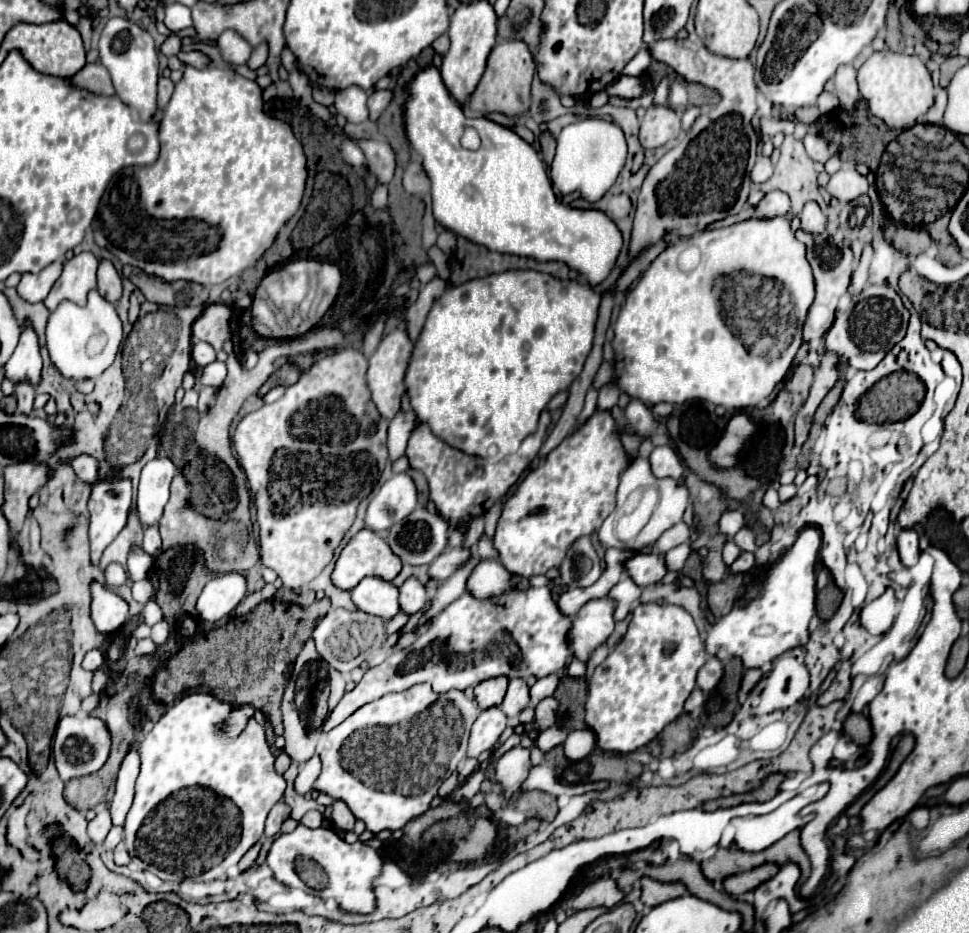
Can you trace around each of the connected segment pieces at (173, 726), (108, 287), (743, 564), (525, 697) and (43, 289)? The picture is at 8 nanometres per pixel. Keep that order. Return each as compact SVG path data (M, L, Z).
M191 693L175 701L143 737L139 747L141 769L137 777L135 801L125 821L125 845L131 857L137 829L141 827L141 821L147 817L147 813L165 801L169 793L187 789L191 785L213 789L215 793L229 797L241 809L243 835L239 849L235 849L229 859L225 859L225 865L217 865L217 869L211 869L207 875L203 875L203 881L225 881L227 867L237 865L241 857L261 841L265 833L265 819L271 807L283 799L287 783L273 767L275 755L265 739L263 725L253 719L249 721L243 735L239 735L237 745L227 743L217 729L217 725L221 725L225 719L225 713L229 713L229 703L219 701L211 693Z
M109 259L99 261L97 281L99 281L97 289L107 301L115 303L121 297L121 277L119 277L119 273L115 271L115 267L113 267L113 263Z
M741 553L741 557L731 565L731 573L747 573L755 567L755 557L753 553Z
M511 679L509 681L507 695L499 707L505 711L505 715L511 719L513 725L517 725L519 713L529 705L529 689L531 687L523 679Z
M53 261L51 265L41 269L41 273L25 273L21 277L21 283L17 285L19 295L29 303L43 301L47 297L47 293L51 291L53 283L59 279L61 269L63 269L63 263L61 261Z

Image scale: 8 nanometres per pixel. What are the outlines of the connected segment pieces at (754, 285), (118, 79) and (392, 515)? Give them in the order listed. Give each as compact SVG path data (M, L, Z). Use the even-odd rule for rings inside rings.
M771 217L769 221L749 219L729 227L703 231L689 243L697 245L701 253L699 263L693 269L685 271L679 263L679 245L667 247L629 293L613 327L617 385L631 397L649 405L659 401L677 405L689 399L703 399L723 405L729 411L763 409L769 405L769 396L777 383L783 381L791 369L803 343L801 329L805 313L815 297L815 281L805 257L805 245L795 239L785 217Z
M111 17L101 33L99 59L113 79L117 97L121 97L127 105L139 109L145 121L151 121L157 111L157 79L159 79L159 59L153 37L145 29L123 17ZM121 33L127 35L127 49L123 53L117 53L113 49L113 41L115 37L121 37Z
M395 473L369 503L365 525L379 533L405 519L417 505L417 489L407 473Z

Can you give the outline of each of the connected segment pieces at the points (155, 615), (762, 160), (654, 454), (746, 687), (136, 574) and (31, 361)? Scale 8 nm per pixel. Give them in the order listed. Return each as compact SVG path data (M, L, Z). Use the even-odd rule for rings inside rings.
M151 599L149 603L146 603L145 609L143 609L143 619L145 619L145 623L147 625L155 625L155 623L159 623L161 619L163 619L163 615L161 615L161 609L159 609L159 605Z
M761 155L761 157L757 159L757 163L755 163L753 171L751 171L751 181L759 185L759 183L765 183L771 175L773 175L773 165L771 165L771 159Z
M667 445L655 447L649 455L649 463L651 463L651 471L657 477L681 479L681 475L683 475L683 463L681 463L679 455Z
M749 669L749 671L745 671L745 675L743 675L743 683L741 683L743 693L749 693L749 691L759 683L761 677L763 677L763 671L761 671L761 669Z
M135 549L129 569L131 569L131 581L141 581L148 578L153 566L153 557L147 555L143 549Z
M25 321L23 333L19 339L19 345L11 359L5 365L5 375L13 383L19 383L23 379L31 381L33 385L39 383L41 373L41 355L39 355L39 337L31 325L31 321Z

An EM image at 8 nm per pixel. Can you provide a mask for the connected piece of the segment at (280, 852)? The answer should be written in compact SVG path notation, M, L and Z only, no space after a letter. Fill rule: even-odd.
M297 825L297 829L293 833L279 835L275 839L275 843L267 855L267 865L279 883L289 885L289 887L299 887L307 893L315 893L321 899L333 899L339 905L339 909L345 913L373 913L373 909L377 909L377 897L373 893L373 881L383 873L381 855L373 847L369 847L361 841L357 841L353 845L345 843L343 839L339 839L335 835L333 829L325 829L325 827L309 829L305 825ZM301 857L309 857L325 869L325 873L329 877L327 889L313 891L303 881L297 881L299 877L295 871L295 861Z

